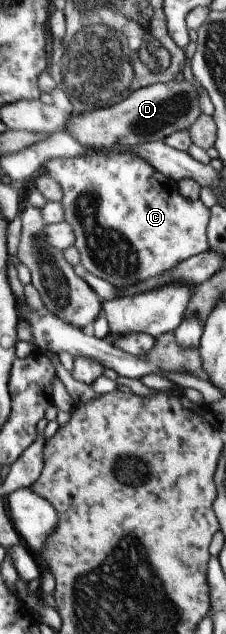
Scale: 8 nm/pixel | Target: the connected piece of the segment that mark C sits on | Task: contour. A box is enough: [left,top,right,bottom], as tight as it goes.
[42,149,209,289]

